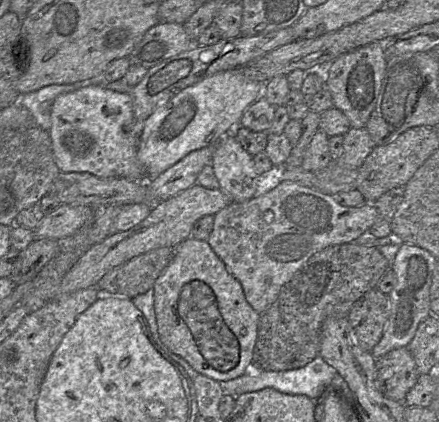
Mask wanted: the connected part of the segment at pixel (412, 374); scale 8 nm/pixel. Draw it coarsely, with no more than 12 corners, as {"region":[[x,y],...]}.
{"region":[[408,347],[376,358],[377,384],[404,402],[420,374]]}

